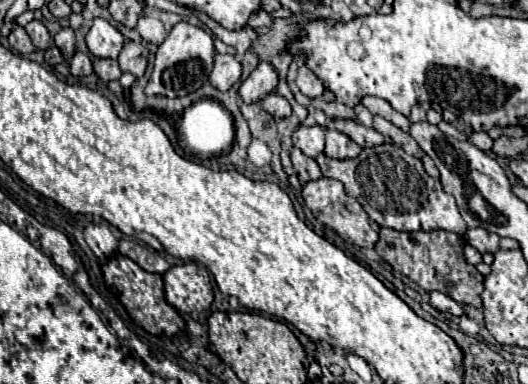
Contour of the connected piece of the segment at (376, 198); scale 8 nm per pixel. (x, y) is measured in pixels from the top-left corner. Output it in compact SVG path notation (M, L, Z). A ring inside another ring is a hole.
M382 144L376 148L364 148L356 158L350 160L334 160L320 154L316 162L322 174L340 180L346 188L346 194L356 198L366 214L380 226L406 232L448 230L460 236L464 236L468 230L454 198L442 190L438 180L426 174L418 158L402 152L398 146Z

